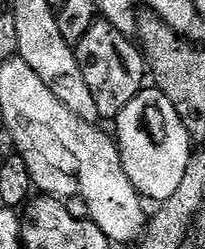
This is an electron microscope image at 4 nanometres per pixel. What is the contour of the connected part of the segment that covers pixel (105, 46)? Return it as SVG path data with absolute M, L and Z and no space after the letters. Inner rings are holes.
M97 19L75 46L83 79L87 79L91 95L95 95L95 104L99 106L102 119L115 119L123 111L123 107L127 107L127 103L131 103L131 99L135 99L135 95L146 88L145 54L134 42L132 45L129 41L132 41L130 34L111 27L111 23L104 19Z

